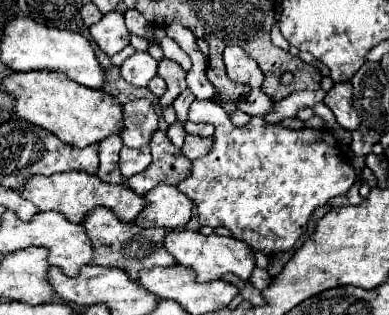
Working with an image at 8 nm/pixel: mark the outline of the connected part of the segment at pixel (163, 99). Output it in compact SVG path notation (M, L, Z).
M162 58L160 64L158 64L158 76L166 80L168 84L168 90L164 96L160 96L160 106L166 108L170 106L180 92L184 92L188 86L186 86L186 72L172 60L168 58Z

